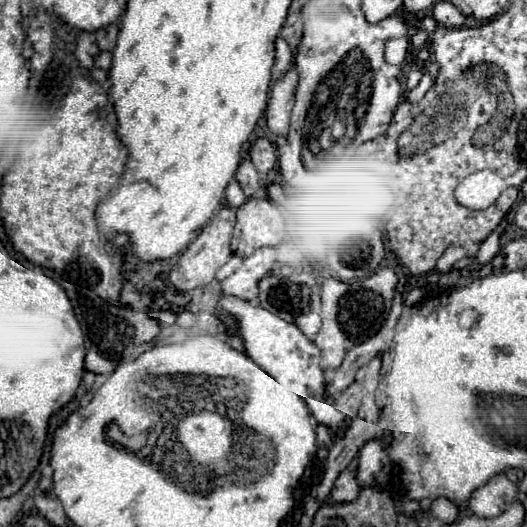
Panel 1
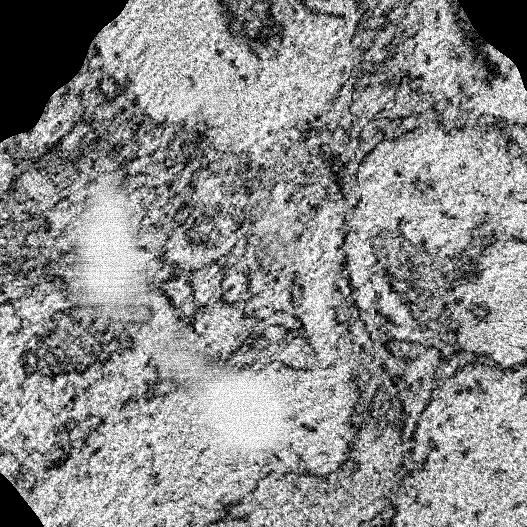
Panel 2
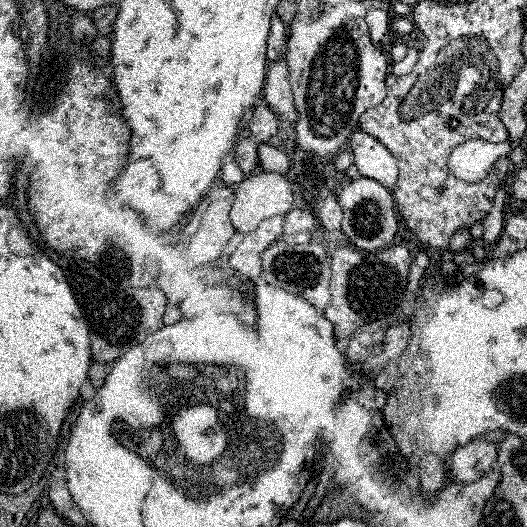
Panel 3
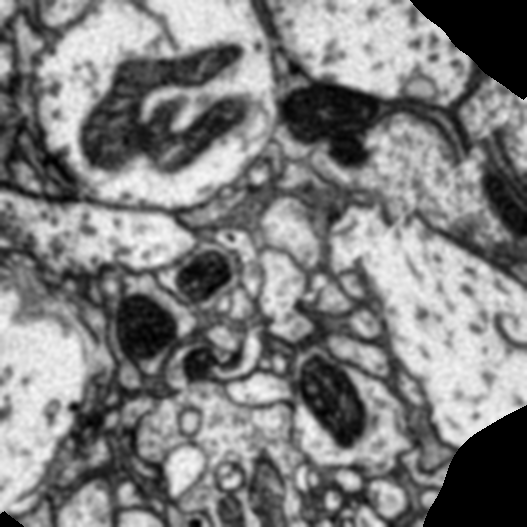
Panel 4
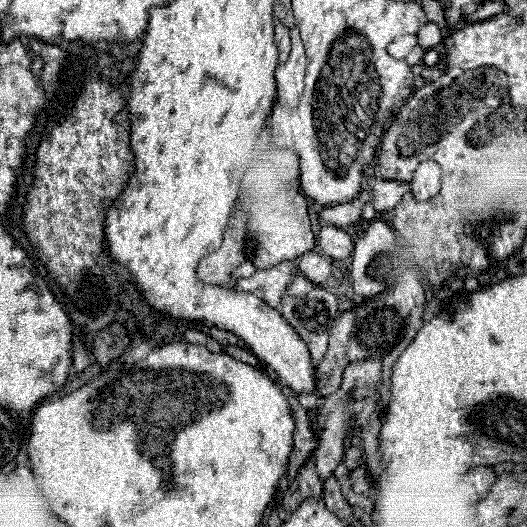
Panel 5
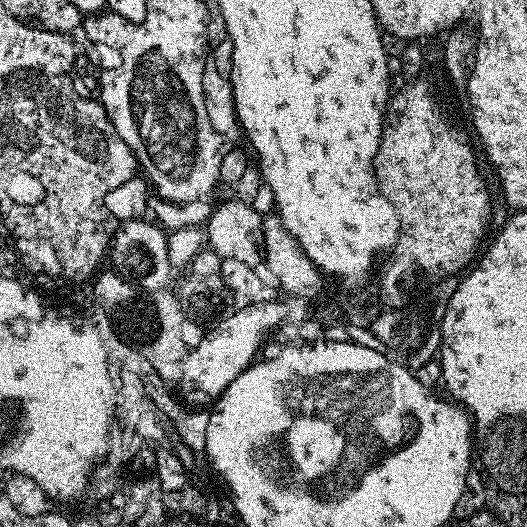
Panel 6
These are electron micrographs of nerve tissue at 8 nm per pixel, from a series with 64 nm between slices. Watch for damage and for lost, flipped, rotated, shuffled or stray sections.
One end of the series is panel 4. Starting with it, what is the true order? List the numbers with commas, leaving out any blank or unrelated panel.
4, 3, 1, 6, 2, 5

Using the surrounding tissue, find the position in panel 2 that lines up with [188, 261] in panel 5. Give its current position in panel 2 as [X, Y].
[306, 378]

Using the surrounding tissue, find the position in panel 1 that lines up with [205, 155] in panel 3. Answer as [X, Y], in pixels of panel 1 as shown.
[207, 176]

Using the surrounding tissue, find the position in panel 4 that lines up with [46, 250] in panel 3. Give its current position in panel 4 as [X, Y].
[398, 103]

